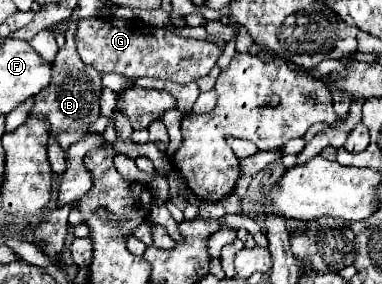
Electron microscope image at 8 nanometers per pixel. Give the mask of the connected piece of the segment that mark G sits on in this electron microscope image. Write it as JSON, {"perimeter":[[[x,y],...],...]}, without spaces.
{"perimeter":[[[88,17],[80,21],[76,45],[82,61],[100,73],[122,73],[126,77],[154,77],[176,83],[190,83],[210,73],[220,57],[214,43],[178,37],[166,27],[152,27],[136,19]]]}

